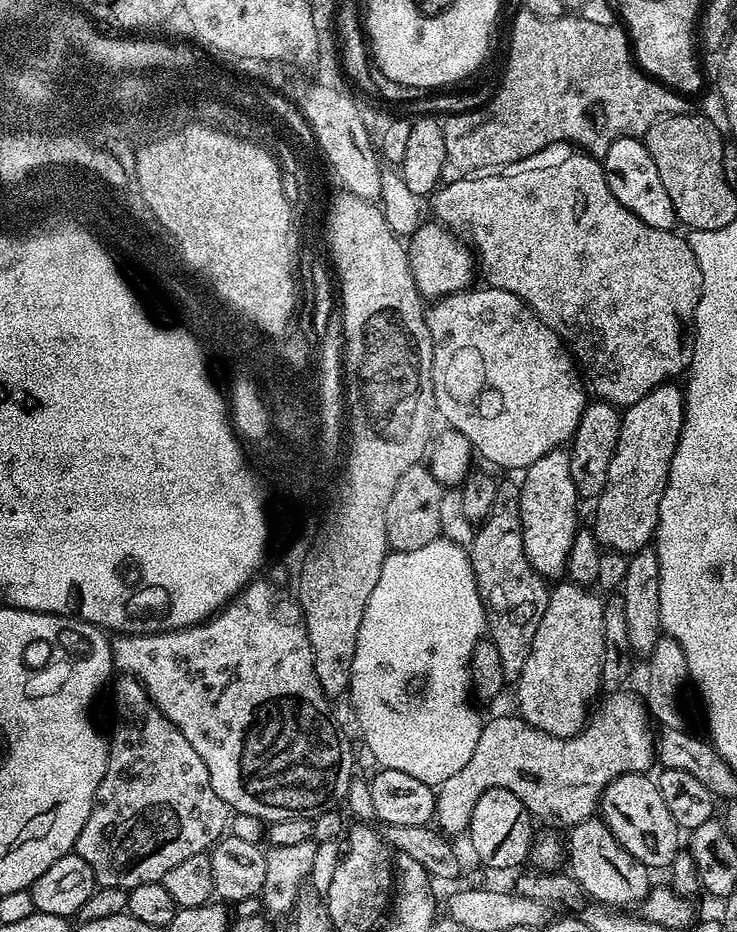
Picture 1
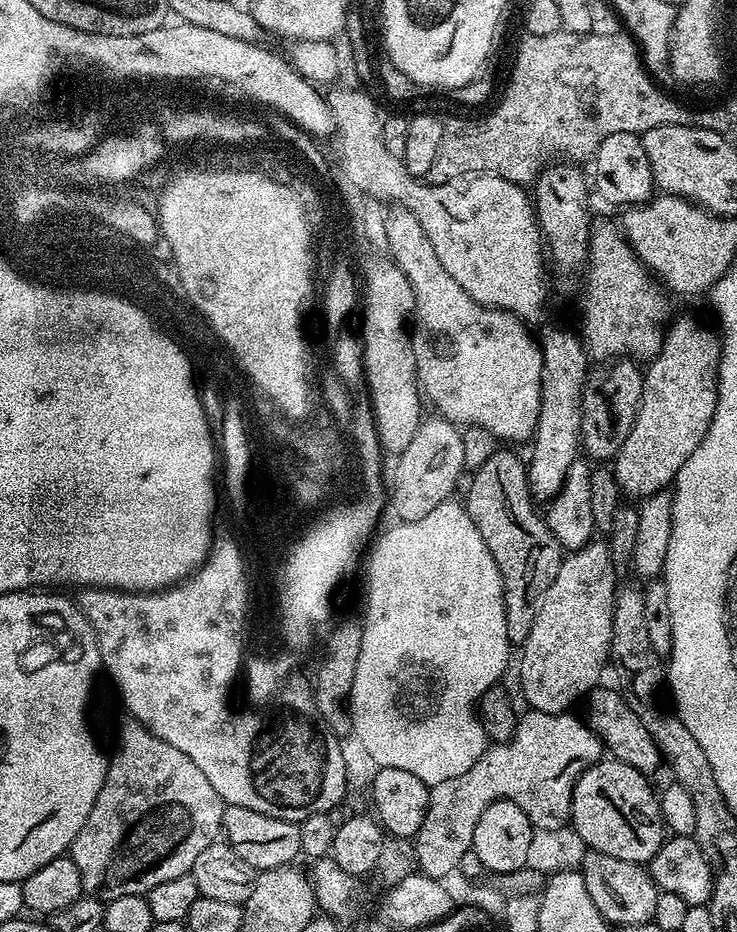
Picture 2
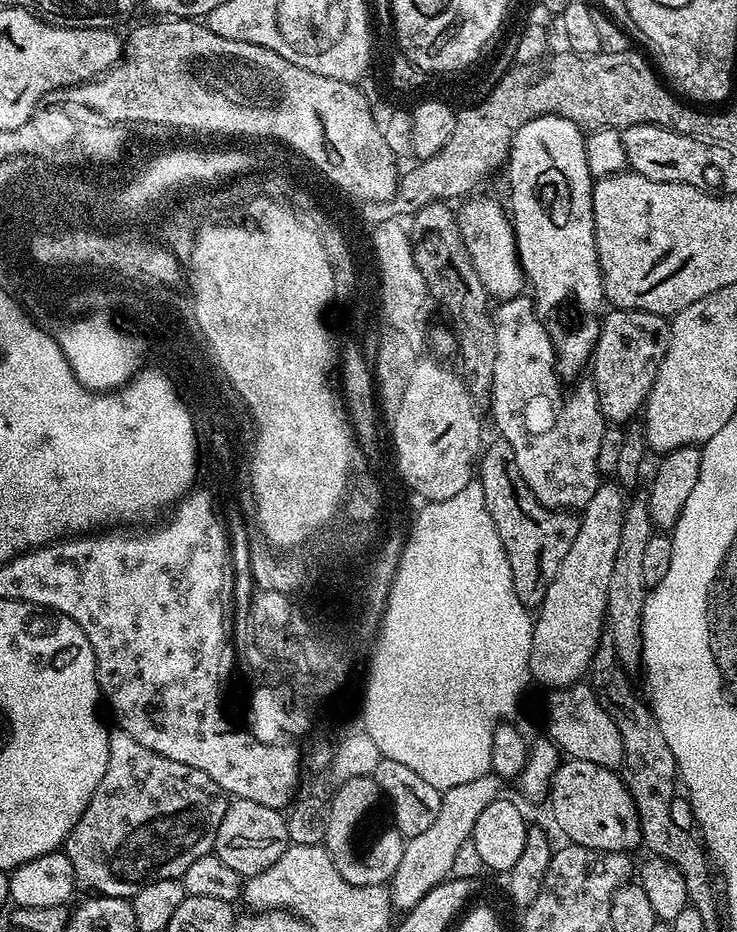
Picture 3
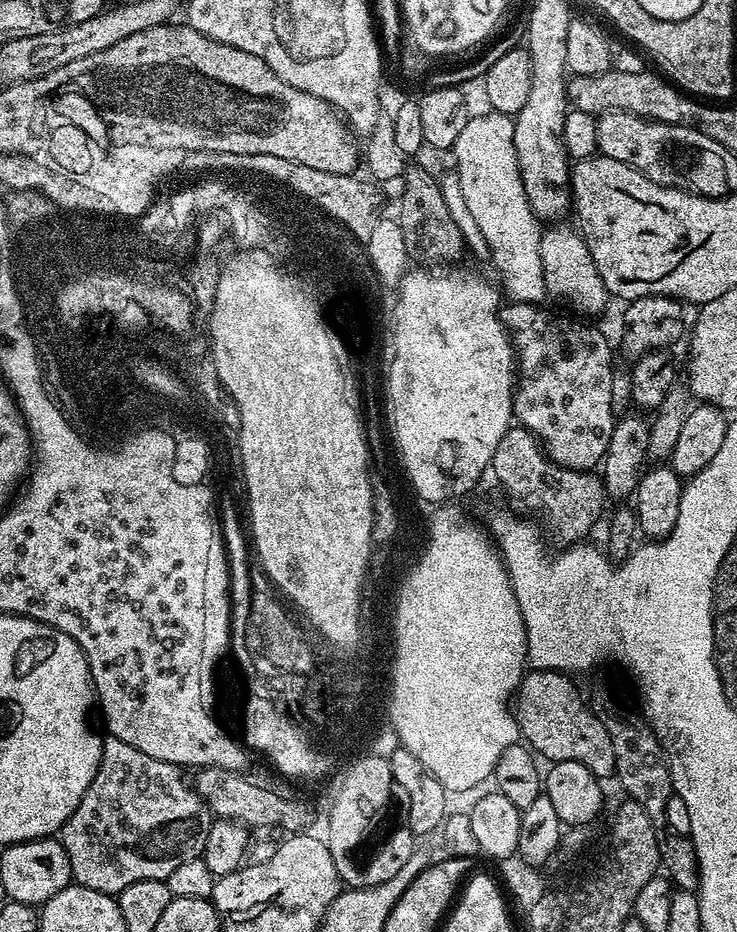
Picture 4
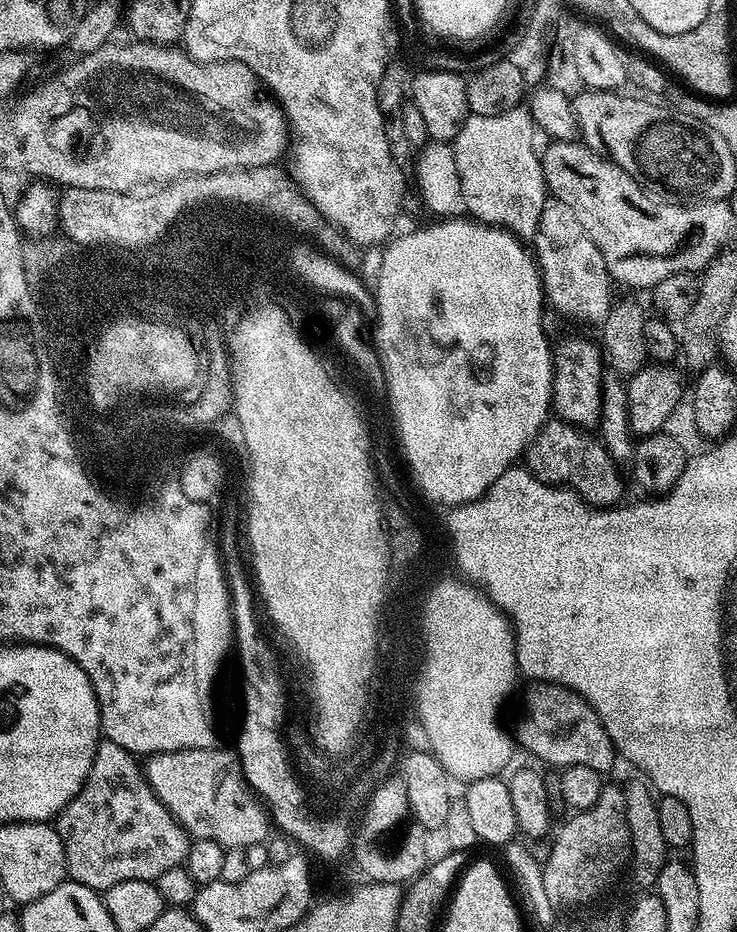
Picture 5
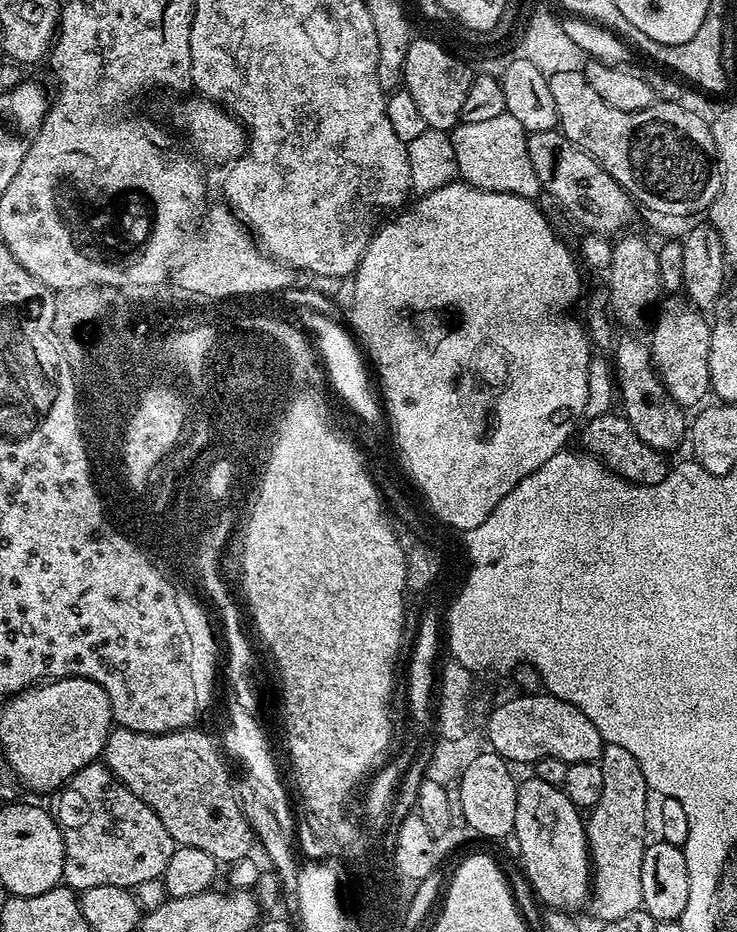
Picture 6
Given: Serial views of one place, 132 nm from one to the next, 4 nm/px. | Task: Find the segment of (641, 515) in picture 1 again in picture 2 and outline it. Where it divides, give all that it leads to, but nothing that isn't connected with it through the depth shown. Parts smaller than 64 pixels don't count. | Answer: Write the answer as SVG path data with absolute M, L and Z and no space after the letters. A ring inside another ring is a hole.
M678 316L665 331L659 354L643 369L644 385L638 414L634 418L634 426L630 426L630 434L626 434L626 442L622 442L620 452L614 458L617 486L625 497L643 498L667 489L675 481L678 470L682 470L686 458L690 458L690 454L698 450L702 438L706 438L706 430L714 418L720 336L713 329L712 333L710 329L703 328L692 316Z

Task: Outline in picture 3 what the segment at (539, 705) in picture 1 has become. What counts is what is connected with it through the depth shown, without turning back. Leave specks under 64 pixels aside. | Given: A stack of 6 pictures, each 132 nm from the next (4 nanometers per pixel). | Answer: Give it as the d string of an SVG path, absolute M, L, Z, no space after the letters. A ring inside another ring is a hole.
M601 482L594 498L582 509L580 525L570 551L562 558L558 574L550 582L538 605L532 626L531 679L552 684L553 689L577 683L589 671L589 664L602 640L600 630L606 626L610 570L622 535L626 507L625 489L616 482ZM582 675L582 676L580 676Z

